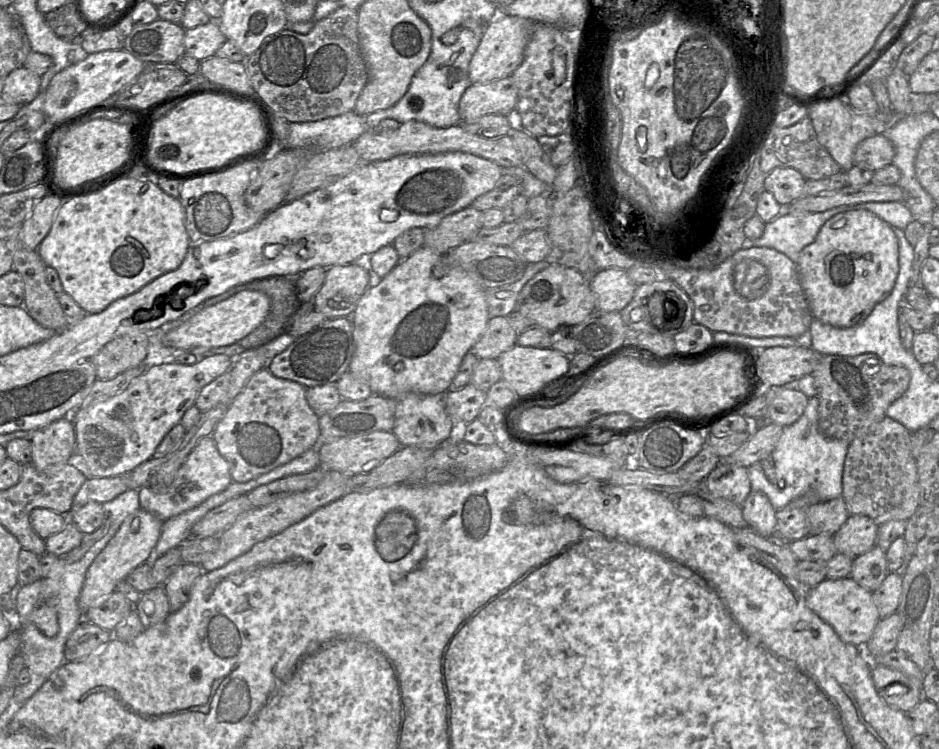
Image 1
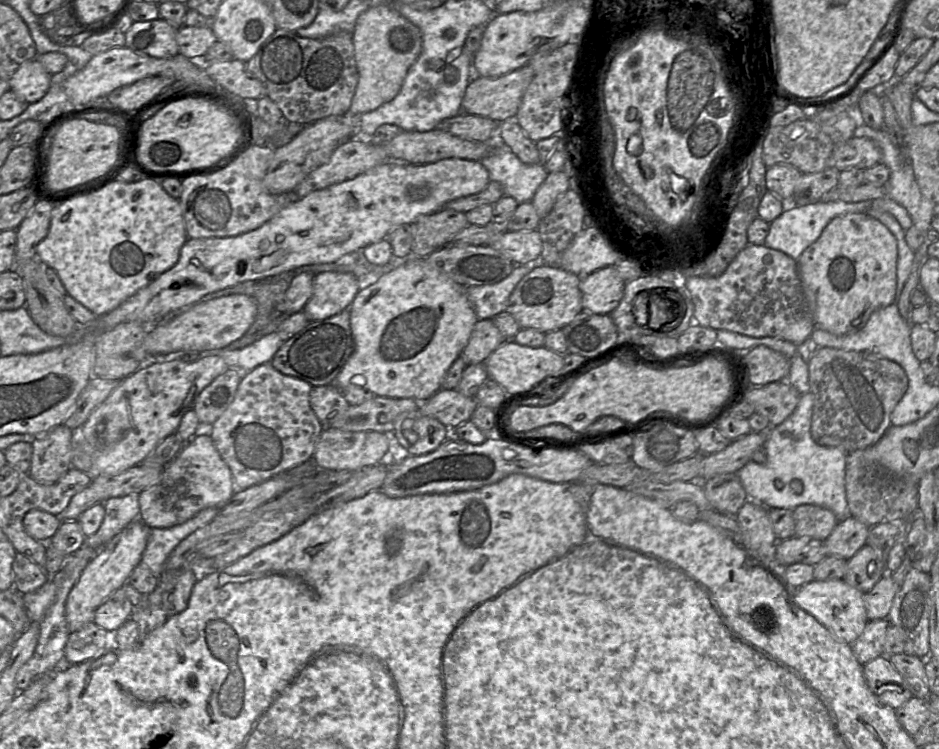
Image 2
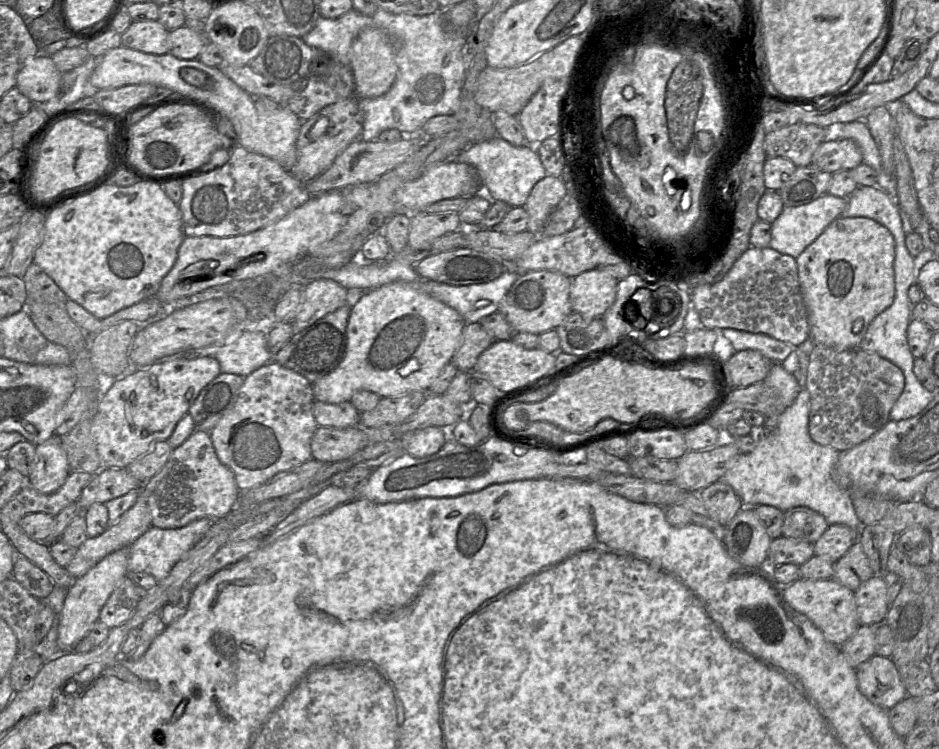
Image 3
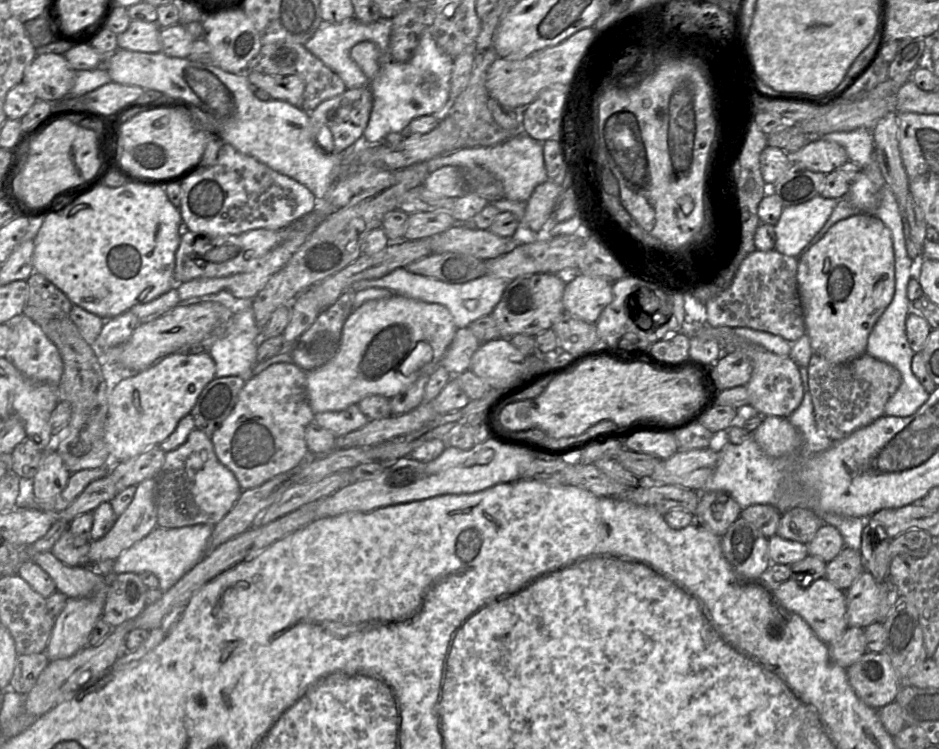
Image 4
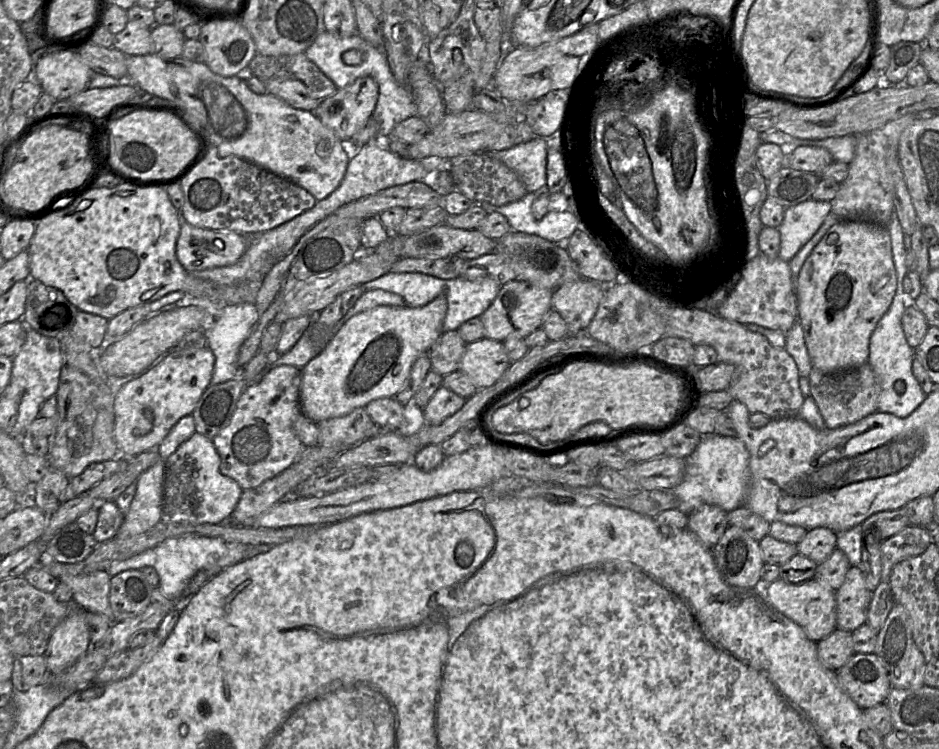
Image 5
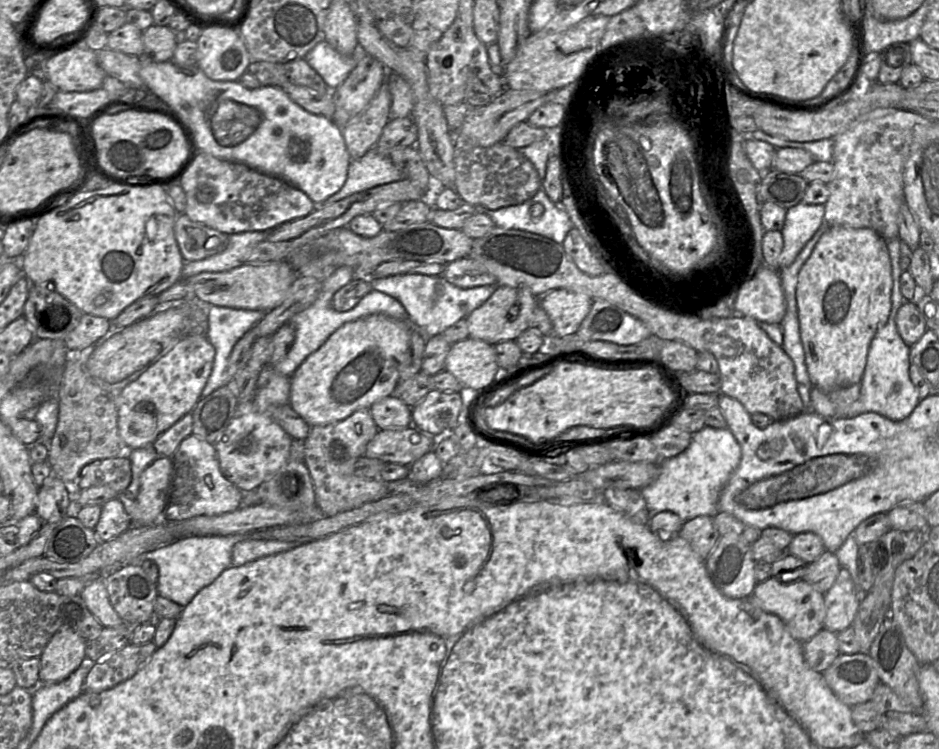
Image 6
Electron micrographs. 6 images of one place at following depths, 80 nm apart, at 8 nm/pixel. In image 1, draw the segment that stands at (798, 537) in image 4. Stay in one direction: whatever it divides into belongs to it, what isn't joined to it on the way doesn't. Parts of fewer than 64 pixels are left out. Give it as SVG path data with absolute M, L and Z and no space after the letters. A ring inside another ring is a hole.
M842 496L813 504L807 509L809 535L834 535L850 515Z

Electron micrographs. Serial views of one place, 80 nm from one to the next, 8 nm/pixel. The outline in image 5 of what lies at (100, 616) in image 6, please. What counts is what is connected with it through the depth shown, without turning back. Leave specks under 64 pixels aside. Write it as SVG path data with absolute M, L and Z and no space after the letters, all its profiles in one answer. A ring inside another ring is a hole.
M97 571L81 576L64 576L59 581L72 591L72 601L86 611L101 614L113 623L109 603L110 575L107 571Z

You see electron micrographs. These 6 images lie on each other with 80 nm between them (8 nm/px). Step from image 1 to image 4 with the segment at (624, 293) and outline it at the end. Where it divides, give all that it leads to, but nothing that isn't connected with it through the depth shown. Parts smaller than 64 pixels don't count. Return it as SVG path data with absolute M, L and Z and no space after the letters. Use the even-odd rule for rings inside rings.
M574 273L565 280L564 311L587 323L595 323L612 302L612 283L607 278Z

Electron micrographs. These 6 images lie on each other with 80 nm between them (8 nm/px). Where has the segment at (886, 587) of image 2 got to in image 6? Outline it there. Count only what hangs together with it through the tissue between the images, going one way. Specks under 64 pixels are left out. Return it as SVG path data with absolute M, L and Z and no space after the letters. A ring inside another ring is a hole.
M841 567L836 581L824 594L824 601L825 629L838 633L851 627L860 605L860 595L847 569Z

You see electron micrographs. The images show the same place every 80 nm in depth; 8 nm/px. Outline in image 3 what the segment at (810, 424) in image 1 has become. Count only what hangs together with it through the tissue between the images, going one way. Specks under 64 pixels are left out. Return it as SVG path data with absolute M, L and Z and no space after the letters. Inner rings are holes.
M804 388L777 419L766 419L765 425L756 429L759 441L754 450L740 454L720 480L733 488L744 507L768 505L783 512L808 507L823 515L829 525L843 524L860 531L862 524L853 508L850 490L841 487L835 479L840 452L811 439L809 412L810 394Z

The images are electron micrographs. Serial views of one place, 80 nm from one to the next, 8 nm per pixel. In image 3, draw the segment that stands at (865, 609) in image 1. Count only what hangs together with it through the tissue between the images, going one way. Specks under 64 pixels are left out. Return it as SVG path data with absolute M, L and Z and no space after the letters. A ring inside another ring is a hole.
M799 578L783 587L784 601L795 611L805 615L831 643L840 646L860 627L854 591L835 579L810 580Z

